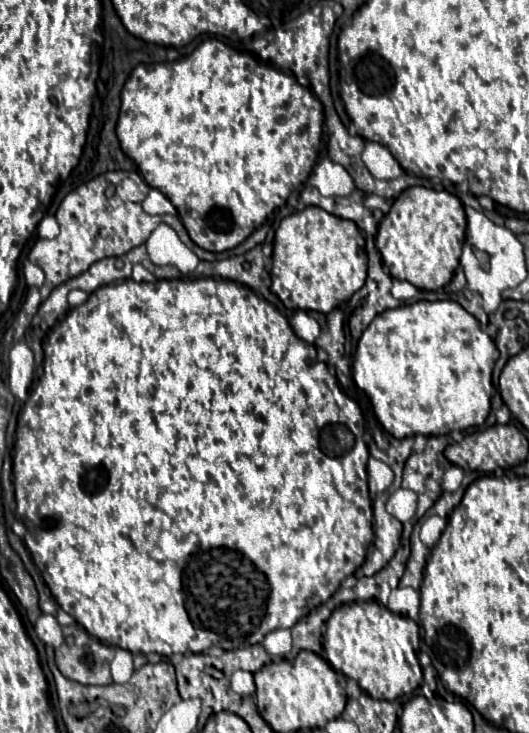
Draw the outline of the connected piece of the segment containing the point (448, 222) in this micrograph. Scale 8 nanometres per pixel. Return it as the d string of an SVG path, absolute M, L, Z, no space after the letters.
M424 186L404 190L382 218L376 236L376 248L388 272L422 290L438 290L446 286L458 266L464 246L466 214L460 200L448 192L436 192Z

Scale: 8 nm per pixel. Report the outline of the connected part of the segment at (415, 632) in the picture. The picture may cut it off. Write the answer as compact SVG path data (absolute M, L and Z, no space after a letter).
M352 602L336 608L326 622L324 652L336 672L358 682L378 700L396 700L410 694L423 682L423 669L412 645L420 645L420 626L410 618L394 616L376 602Z

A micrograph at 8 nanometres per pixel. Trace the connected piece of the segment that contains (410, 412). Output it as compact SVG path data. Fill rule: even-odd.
M420 300L416 304L406 304L388 312L382 312L380 316L376 316L376 320L372 320L372 324L364 330L360 342L358 342L358 350L352 362L352 378L358 384L358 388L362 388L376 412L376 418L380 420L380 424L384 426L386 432L390 432L394 438L410 438L410 436L438 436L438 434L446 434L452 430L466 430L470 426L482 426L490 414L490 394L492 394L492 368L494 362L498 360L498 350L492 342L492 338L480 328L480 322L468 314L458 302L454 300L438 300L438 302L428 302L428 300Z

